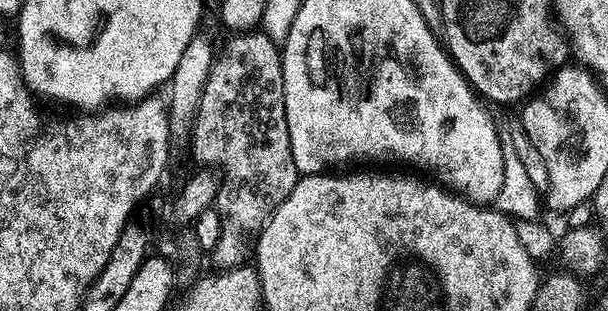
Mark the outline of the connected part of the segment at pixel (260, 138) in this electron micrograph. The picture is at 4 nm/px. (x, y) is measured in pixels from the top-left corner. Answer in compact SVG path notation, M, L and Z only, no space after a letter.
M240 32L232 38L224 46L224 51L219 51L218 60L213 61L212 71L206 80L206 88L202 92L202 104L196 113L196 123L192 126L192 137L190 139L190 154L197 158L198 163L207 163L208 154L216 153L216 158L220 162L228 165L228 171L224 170L222 174L222 183L220 191L218 191L215 208L218 216L222 220L222 236L218 240L218 244L210 251L210 258L217 271L232 270L236 266L245 265L255 255L256 245L260 239L260 234L264 230L265 224L270 220L270 216L278 208L278 204L282 204L282 200L286 200L286 196L290 196L290 192L294 192L294 184L298 177L298 171L294 164L294 152L290 148L290 132L286 124L286 108L284 107L284 63L282 61L282 50L277 43L271 42L263 32Z

